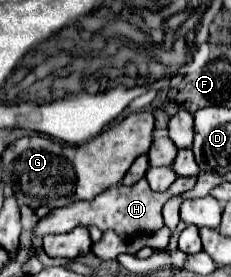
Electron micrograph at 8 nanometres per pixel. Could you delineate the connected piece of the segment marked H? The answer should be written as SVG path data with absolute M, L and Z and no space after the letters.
M145 178L139 180L135 186L113 186L113 188L107 188L105 192L101 192L101 196L93 198L91 202L77 202L77 204L69 204L65 208L51 210L47 216L43 216L33 226L31 234L33 234L33 238L45 236L45 234L65 234L77 226L91 226L93 224L99 230L115 230L125 240L149 236L149 234L157 232L159 228L163 228L163 216L161 216L163 204L171 196L191 190L195 186L195 182L197 182L197 178L177 178L175 184L167 192L153 192Z

